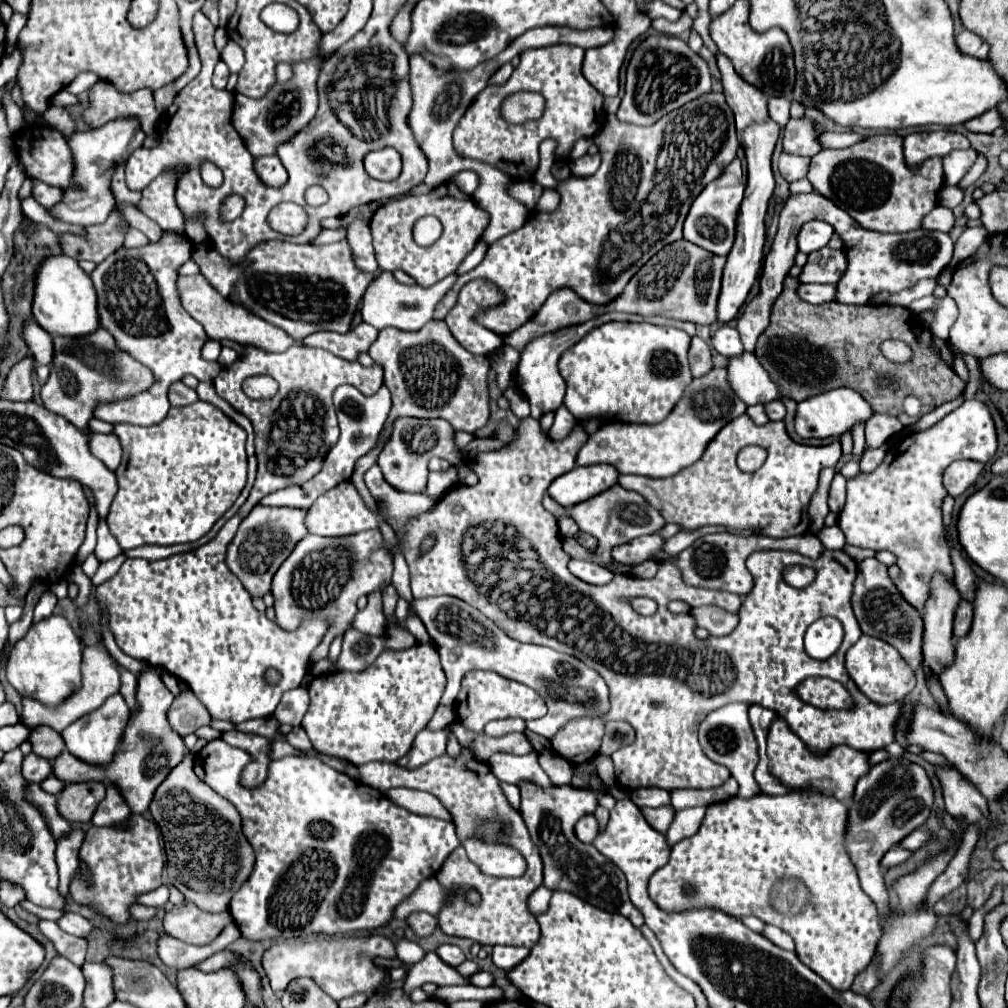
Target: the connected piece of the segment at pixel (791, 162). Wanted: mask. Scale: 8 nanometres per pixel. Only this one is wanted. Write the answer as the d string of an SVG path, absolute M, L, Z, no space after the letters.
M781 153L779 157L779 171L781 175L791 183L797 179L803 179L809 169L809 157L797 157L791 153Z

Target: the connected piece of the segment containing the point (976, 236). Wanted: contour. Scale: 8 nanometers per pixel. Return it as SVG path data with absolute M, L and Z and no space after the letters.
M967 227L967 229L959 235L959 239L955 241L953 259L949 261L949 265L945 267L945 271L947 271L947 269L953 269L955 265L959 265L965 257L971 257L971 255L977 251L977 247L985 241L985 237L987 237L985 227Z

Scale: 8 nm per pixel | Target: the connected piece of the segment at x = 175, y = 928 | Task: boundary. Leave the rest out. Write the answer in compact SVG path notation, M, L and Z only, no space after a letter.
M187 903L185 907L175 907L173 911L165 913L163 925L165 925L165 933L169 933L171 937L177 937L179 941L185 941L191 945L207 945L231 921L233 919L227 911L205 913L197 905Z

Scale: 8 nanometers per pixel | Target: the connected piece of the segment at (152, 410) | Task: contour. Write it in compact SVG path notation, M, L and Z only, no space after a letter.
M163 233L157 243L149 243L145 249L117 249L91 273L99 297L101 327L115 337L119 349L125 349L131 357L143 365L149 365L157 379L151 389L139 393L137 397L99 405L95 409L97 419L107 423L155 425L171 407L167 399L167 389L171 383L181 381L185 375L193 375L199 381L213 381L221 371L219 363L211 363L201 357L207 333L183 309L181 299L177 297L177 269L191 259L193 247L195 245L189 237Z

